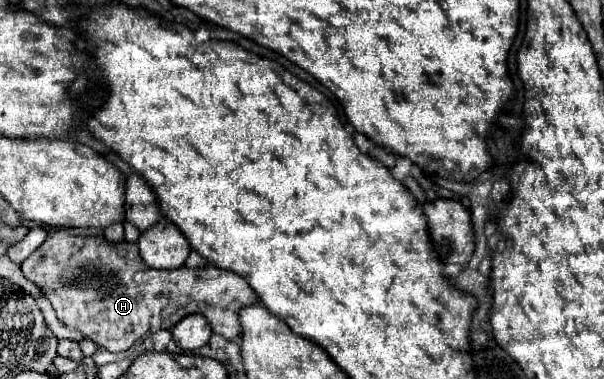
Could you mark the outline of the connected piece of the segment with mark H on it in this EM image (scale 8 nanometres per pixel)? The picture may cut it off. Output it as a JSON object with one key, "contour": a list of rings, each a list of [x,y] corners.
{"contour":[[[63,230],[49,234],[49,238],[37,248],[23,264],[21,270],[25,278],[39,286],[43,296],[53,304],[57,318],[71,330],[79,330],[85,338],[91,338],[97,346],[109,352],[129,350],[139,338],[153,334],[157,330],[173,330],[175,324],[187,314],[201,314],[215,334],[233,340],[241,334],[237,312],[239,308],[253,304],[257,300],[255,292],[245,284],[245,280],[233,272],[221,270],[213,264],[203,268],[175,268],[175,270],[155,270],[143,264],[135,244],[129,242],[107,242],[101,236],[71,236]]]}

